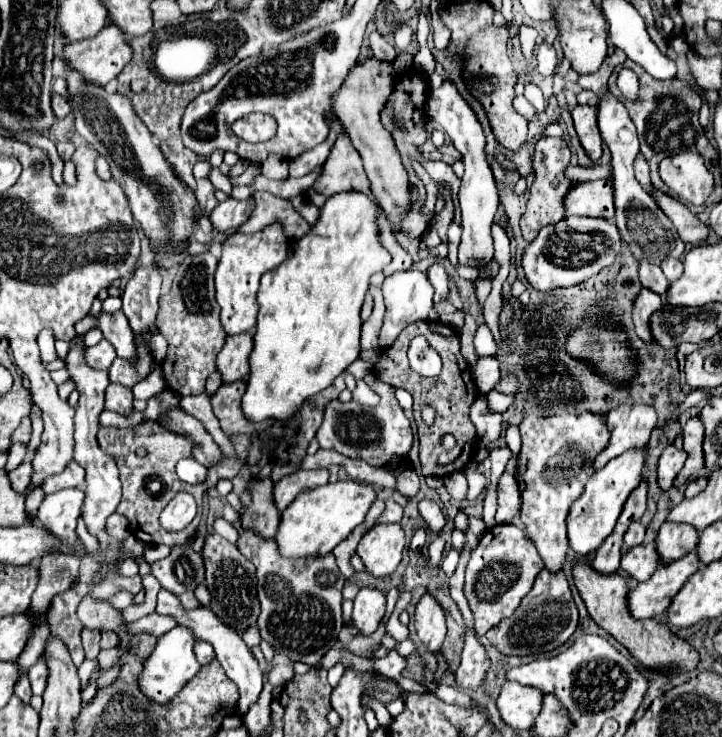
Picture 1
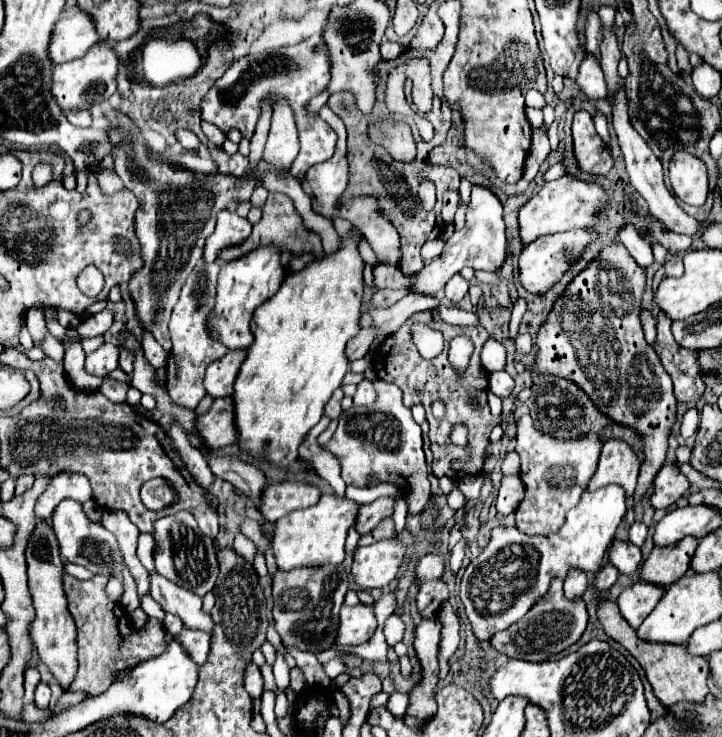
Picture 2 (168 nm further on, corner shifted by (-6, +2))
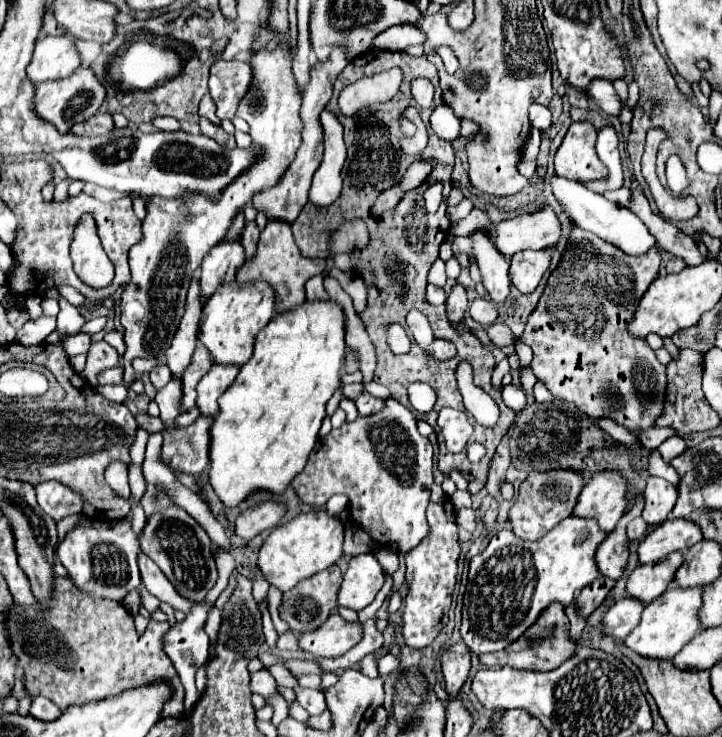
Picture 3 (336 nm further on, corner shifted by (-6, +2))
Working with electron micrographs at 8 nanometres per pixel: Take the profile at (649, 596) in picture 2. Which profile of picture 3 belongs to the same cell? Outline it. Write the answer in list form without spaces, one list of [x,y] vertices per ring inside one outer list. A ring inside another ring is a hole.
[[[634,597],[618,599],[604,615],[606,633],[618,641],[624,641],[630,635],[630,631],[638,625],[644,607],[646,605]]]

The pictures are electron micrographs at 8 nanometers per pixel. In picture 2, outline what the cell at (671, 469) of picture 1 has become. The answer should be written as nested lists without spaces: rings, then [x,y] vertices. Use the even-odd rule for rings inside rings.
[[[664,465],[654,479],[654,493],[650,495],[650,507],[668,509],[688,491],[688,487],[690,487],[688,479],[676,469],[676,465]]]

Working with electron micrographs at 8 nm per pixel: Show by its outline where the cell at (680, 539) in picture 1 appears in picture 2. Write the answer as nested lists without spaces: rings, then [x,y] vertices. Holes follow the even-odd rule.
[[[684,537],[672,547],[654,547],[640,567],[640,579],[658,587],[678,581],[690,567],[690,559],[698,547],[698,539]]]

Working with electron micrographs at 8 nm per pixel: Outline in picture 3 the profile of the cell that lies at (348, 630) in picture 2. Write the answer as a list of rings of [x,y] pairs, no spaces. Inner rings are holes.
[[[332,613],[328,621],[316,631],[302,633],[298,637],[300,649],[312,653],[314,657],[338,657],[350,651],[362,639],[362,623],[350,623],[338,613]]]

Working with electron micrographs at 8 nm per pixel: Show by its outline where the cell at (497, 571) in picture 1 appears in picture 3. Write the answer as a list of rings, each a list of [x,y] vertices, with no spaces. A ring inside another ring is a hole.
[[[568,515],[566,519],[562,519],[540,541],[522,541],[510,529],[502,529],[496,535],[492,535],[488,547],[470,559],[470,573],[464,593],[462,627],[460,627],[462,639],[470,647],[470,651],[482,655],[482,653],[504,649],[514,639],[518,639],[530,627],[530,623],[536,621],[538,613],[544,607],[548,607],[552,601],[570,605],[580,593],[580,589],[584,585],[590,585],[600,575],[594,555],[604,539],[606,533],[600,529],[598,521],[588,517],[576,517],[576,515]]]

